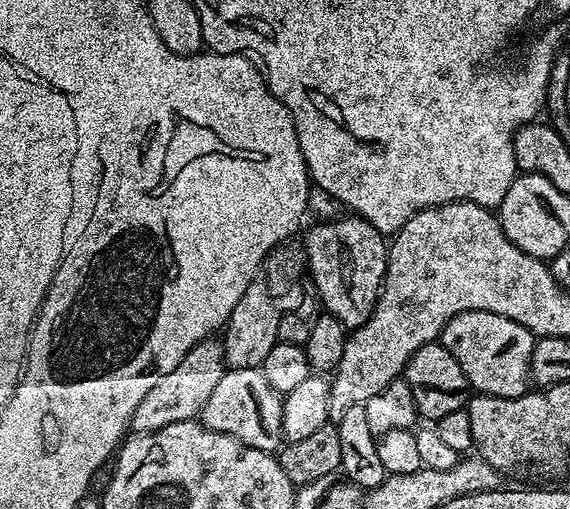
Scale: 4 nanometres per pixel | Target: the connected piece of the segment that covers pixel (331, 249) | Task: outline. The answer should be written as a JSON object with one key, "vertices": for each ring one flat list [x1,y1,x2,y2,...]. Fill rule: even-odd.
{"vertices":[[340,216,331,221,316,221,313,226,315,227,307,234,306,273,311,273,311,282,323,301,322,309,341,320,341,324,347,327,348,331,353,331,363,326,365,320,369,320,369,316,375,311,375,301,383,289,383,277,387,271,388,239,379,234,373,224,358,216]]}

